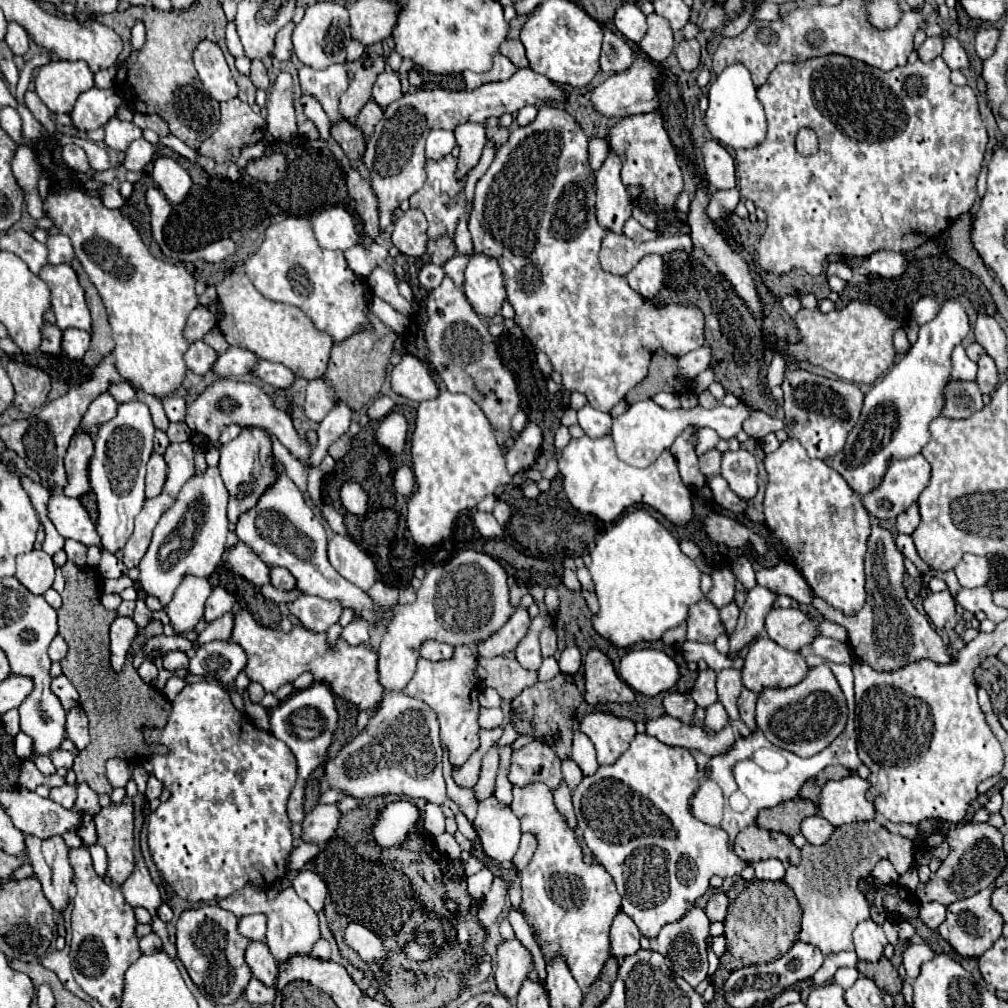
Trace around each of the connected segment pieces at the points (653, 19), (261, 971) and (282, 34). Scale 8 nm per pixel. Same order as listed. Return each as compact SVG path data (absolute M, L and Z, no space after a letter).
M649 14L647 24L649 24L649 30L643 36L643 40L639 42L639 46L651 60L663 62L671 54L673 44L675 44L673 30L671 30L669 22L659 14Z
M251 942L247 946L245 960L257 980L261 980L267 986L275 984L279 968L277 968L277 962L273 960L273 954L269 952L269 946L265 942Z
M287 22L279 32L277 32L277 38L275 38L275 58L279 62L283 60L291 60L291 54L293 54L293 42L291 42L291 34L293 34L293 28L295 24L293 22Z

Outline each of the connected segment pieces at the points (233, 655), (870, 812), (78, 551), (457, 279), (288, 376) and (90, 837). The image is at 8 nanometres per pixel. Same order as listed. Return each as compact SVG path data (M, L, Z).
M213 640L195 650L189 670L195 676L213 676L225 684L233 684L245 668L245 650L231 640Z
M857 774L827 782L821 790L819 814L825 816L833 826L873 820L875 806L873 800L867 798L869 788L869 780L863 780Z
M66 539L64 550L68 561L75 562L78 566L87 567L86 555L88 548L73 539Z
M457 254L457 256L453 256L453 260L449 260L449 262L443 266L443 268L445 268L445 274L455 282L457 288L461 288L461 284L463 284L463 272L465 272L467 260L469 260L469 256Z
M259 360L253 374L275 388L291 388L295 382L295 374L289 368L285 368L279 362L269 362L269 360Z
M81 814L85 816L85 824L77 830L77 834L81 836L81 840L85 844L95 844L97 842L97 834L95 834L95 824L93 824L93 818L89 814Z

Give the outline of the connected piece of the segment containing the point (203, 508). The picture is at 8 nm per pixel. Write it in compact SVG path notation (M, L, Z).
M207 466L203 474L193 474L185 482L175 504L167 508L161 520L157 522L147 554L143 556L137 568L139 568L141 588L147 594L157 596L163 606L169 604L175 588L181 584L181 580L187 574L207 578L221 562L221 556L227 548L225 538L229 532L227 498L229 498L229 492L221 480L219 468Z

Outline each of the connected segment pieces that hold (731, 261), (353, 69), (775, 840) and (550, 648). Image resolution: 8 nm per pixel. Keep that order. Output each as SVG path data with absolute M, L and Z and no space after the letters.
M697 182L697 188L695 188L695 198L691 200L691 206L689 206L689 226L691 226L691 238L693 238L693 244L695 246L701 246L707 256L715 262L717 270L727 278L727 282L733 286L735 294L745 302L745 306L751 310L751 314L755 318L759 318L763 314L763 302L759 298L759 292L757 292L757 286L755 286L755 278L753 278L753 272L749 268L749 264L727 244L727 240L723 238L723 234L717 230L717 226L707 218L707 204L709 204L709 190Z
M373 54L373 56L375 58L369 58L369 60L361 56L359 60L345 62L351 84L341 96L339 114L349 122L353 122L357 118L357 112L367 104L367 100L371 98L371 88L373 88L377 74L385 70L385 58L381 54Z
M751 824L739 832L735 838L733 850L747 862L759 862L777 858L785 866L787 864L799 864L801 862L801 850L791 842L791 838L783 832L771 832L765 828L759 828L757 824Z
M545 628L541 632L541 654L543 658L549 658L549 656L555 656L557 652L557 636L555 636L555 630L553 628Z

